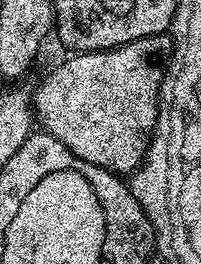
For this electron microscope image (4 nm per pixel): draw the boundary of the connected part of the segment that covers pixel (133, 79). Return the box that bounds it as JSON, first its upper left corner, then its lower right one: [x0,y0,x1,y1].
[32,33,172,176]

